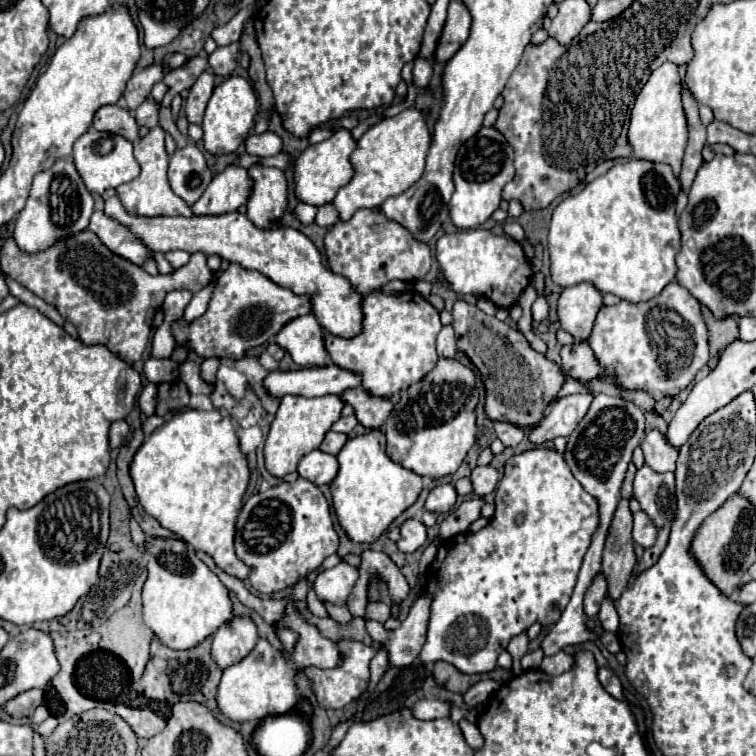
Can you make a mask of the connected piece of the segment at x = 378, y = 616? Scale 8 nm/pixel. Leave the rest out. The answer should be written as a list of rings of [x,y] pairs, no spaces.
[[[370,603],[366,607],[366,619],[374,619],[380,623],[386,623],[390,617],[390,605],[386,603]]]

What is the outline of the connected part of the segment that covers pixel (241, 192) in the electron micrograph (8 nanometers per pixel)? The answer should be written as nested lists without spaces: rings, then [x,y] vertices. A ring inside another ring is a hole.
[[[228,165],[224,171],[214,175],[212,183],[192,209],[196,209],[196,215],[224,215],[228,211],[236,211],[246,205],[250,187],[252,181],[248,179],[248,171]]]

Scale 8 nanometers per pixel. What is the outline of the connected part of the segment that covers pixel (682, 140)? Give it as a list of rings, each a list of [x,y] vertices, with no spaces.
[[[666,61],[656,71],[652,71],[648,83],[636,97],[630,115],[628,139],[634,157],[656,163],[668,163],[674,169],[674,173],[680,173],[684,149],[688,143],[688,121],[682,107],[682,77],[678,73],[678,65]]]

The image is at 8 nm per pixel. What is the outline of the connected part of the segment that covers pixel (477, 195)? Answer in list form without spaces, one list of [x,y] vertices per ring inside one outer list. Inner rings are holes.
[[[482,127],[472,139],[468,139],[458,155],[454,167],[454,193],[450,199],[450,219],[458,229],[480,227],[498,209],[502,201],[502,187],[514,179],[514,151],[494,127]]]

